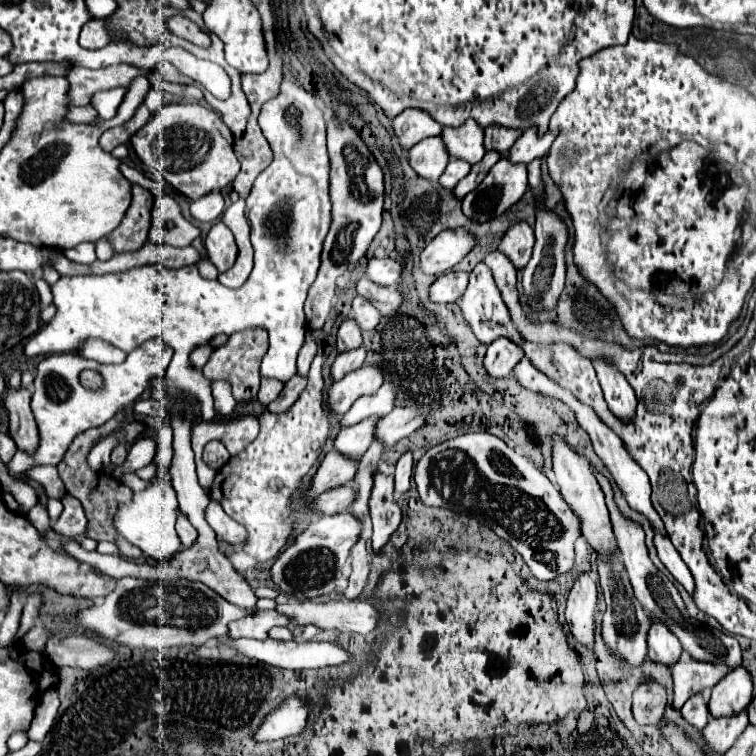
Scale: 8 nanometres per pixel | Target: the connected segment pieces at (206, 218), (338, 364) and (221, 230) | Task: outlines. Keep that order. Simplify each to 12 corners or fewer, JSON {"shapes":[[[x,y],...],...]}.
{"shapes":[[[221,192],[191,202],[191,216],[217,222],[225,208]],[[365,346],[349,350],[333,360],[335,382],[361,368]],[[217,222],[205,238],[207,258],[219,272],[237,258],[231,230]]]}

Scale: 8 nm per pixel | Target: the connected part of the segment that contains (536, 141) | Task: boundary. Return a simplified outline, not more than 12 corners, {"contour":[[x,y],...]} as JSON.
{"contour":[[525,130],[507,152],[513,164],[543,158],[557,134]]}

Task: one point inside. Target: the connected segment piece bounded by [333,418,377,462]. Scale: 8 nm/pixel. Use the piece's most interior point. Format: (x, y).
(352, 442)

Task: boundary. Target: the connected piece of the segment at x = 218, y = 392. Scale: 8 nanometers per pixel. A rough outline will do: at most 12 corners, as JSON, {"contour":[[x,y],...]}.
{"contour":[[213,382],[215,412],[229,416],[235,398],[229,382]]}

